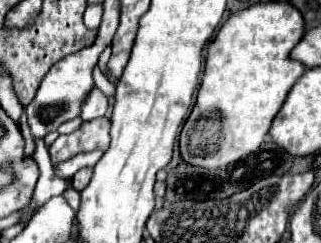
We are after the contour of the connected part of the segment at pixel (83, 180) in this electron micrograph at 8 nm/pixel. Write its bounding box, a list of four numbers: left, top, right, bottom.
[72,168,92,192]

